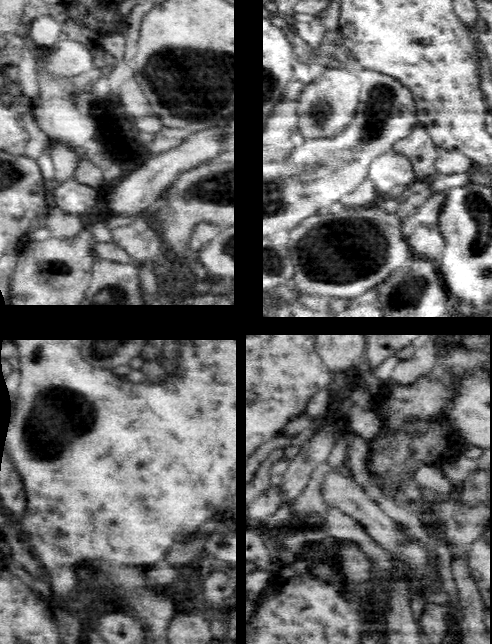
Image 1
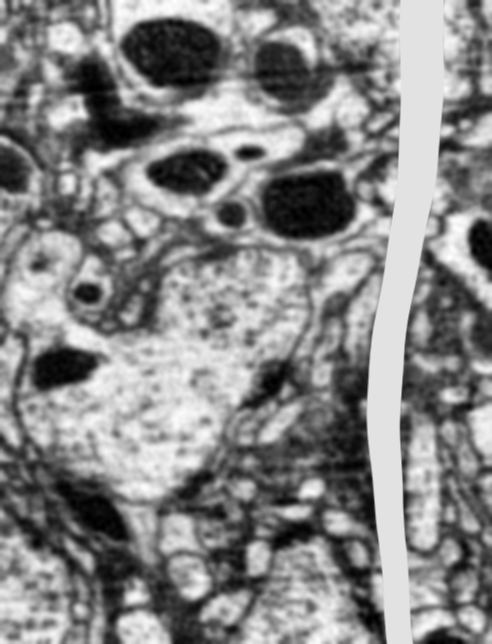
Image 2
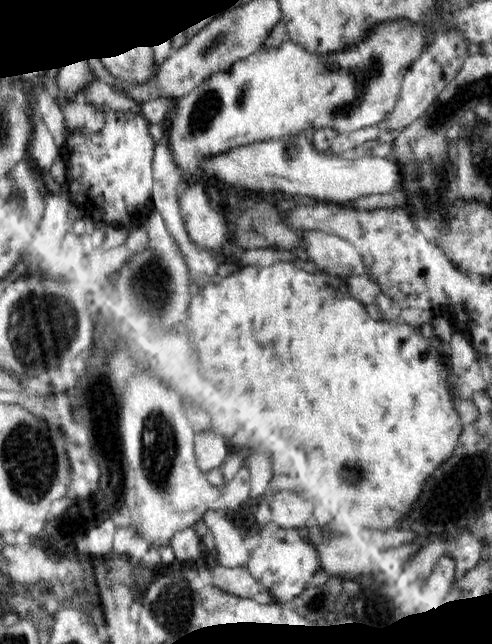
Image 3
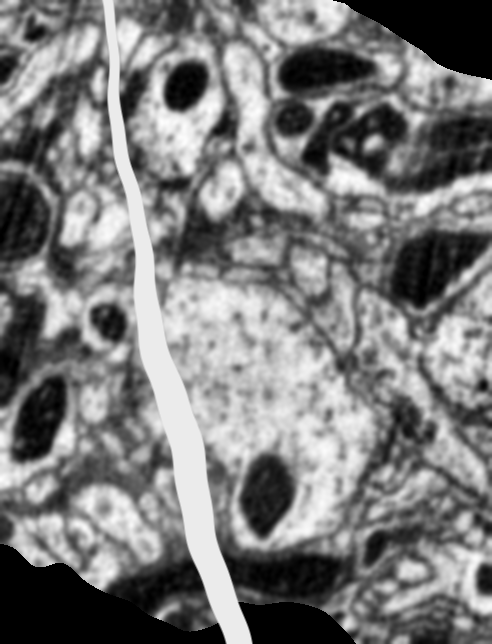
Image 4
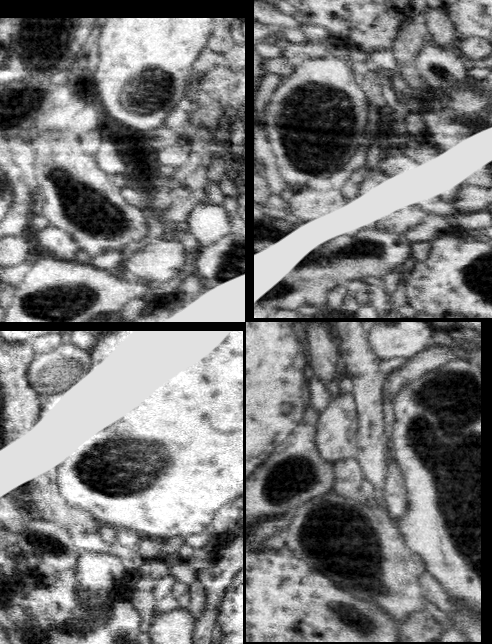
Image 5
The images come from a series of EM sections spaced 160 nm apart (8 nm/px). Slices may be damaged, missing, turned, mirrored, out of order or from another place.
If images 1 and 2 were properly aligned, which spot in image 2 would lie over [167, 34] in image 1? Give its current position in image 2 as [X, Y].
[145, 15]

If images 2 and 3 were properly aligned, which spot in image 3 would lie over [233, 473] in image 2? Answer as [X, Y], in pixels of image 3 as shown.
[432, 315]

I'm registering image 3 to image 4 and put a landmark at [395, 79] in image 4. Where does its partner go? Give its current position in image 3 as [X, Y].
[284, 22]

